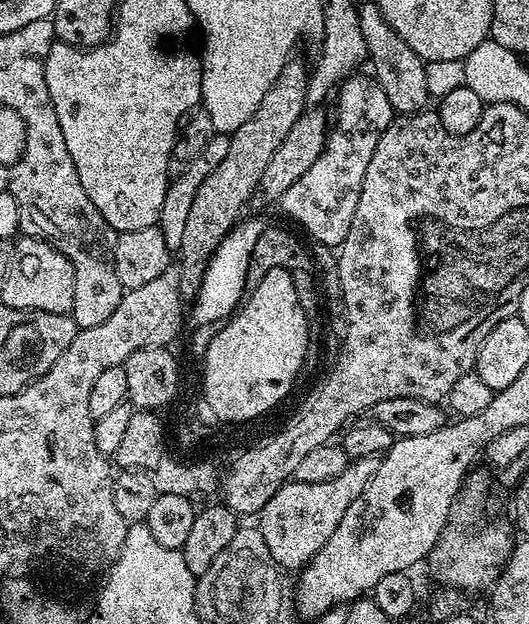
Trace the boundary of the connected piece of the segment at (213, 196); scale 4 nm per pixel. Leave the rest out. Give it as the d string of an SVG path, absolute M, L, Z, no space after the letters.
M297 58L289 59L278 74L274 86L266 90L266 98L258 102L258 110L238 126L238 130L230 133L230 150L222 163L214 166L206 177L206 182L198 186L198 194L194 194L194 202L190 205L190 214L186 218L186 231L182 233L182 246L178 253L180 269L180 293L185 302L197 299L202 286L203 275L226 234L231 231L245 215L244 207L257 195L262 174L266 166L270 166L270 158L274 158L278 146L286 139L286 134L294 127L294 122L304 113L308 98L309 65Z

